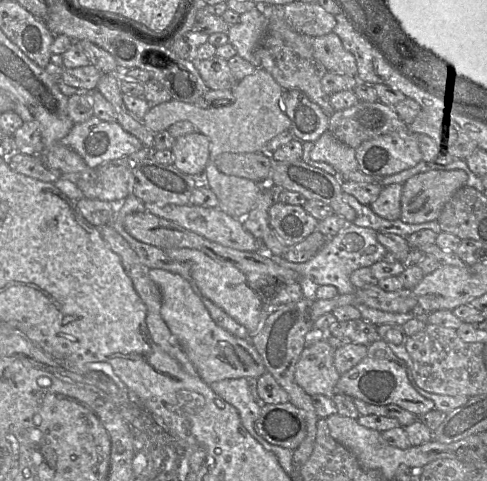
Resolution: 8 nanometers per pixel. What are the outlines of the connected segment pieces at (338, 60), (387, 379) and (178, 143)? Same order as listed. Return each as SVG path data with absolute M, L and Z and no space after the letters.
M331 32L313 39L314 58L322 72L330 71L355 77L357 73L354 57L344 49L341 40Z
M379 339L368 345L367 356L340 376L336 392L373 405L395 404L417 417L435 409L434 402L423 397L412 386L407 376L405 361L395 355L384 339Z
M199 132L180 136L175 139L172 152L177 169L198 179L202 178L210 156L207 136Z

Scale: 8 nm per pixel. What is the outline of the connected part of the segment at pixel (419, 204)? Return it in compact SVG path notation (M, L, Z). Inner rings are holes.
M430 170L403 184L400 219L408 224L437 220L445 205L469 182L468 170Z

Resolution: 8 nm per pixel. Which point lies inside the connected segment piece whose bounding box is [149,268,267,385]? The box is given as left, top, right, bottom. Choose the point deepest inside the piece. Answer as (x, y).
(216, 354)

